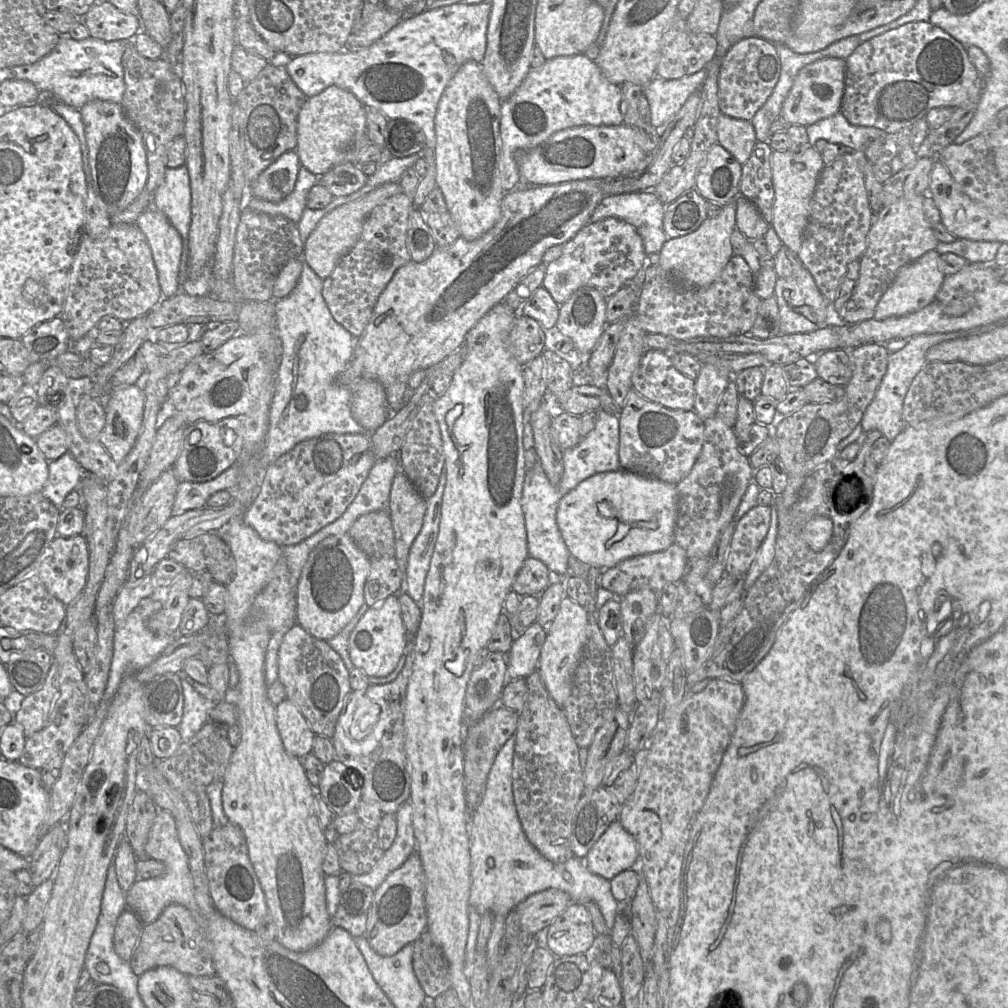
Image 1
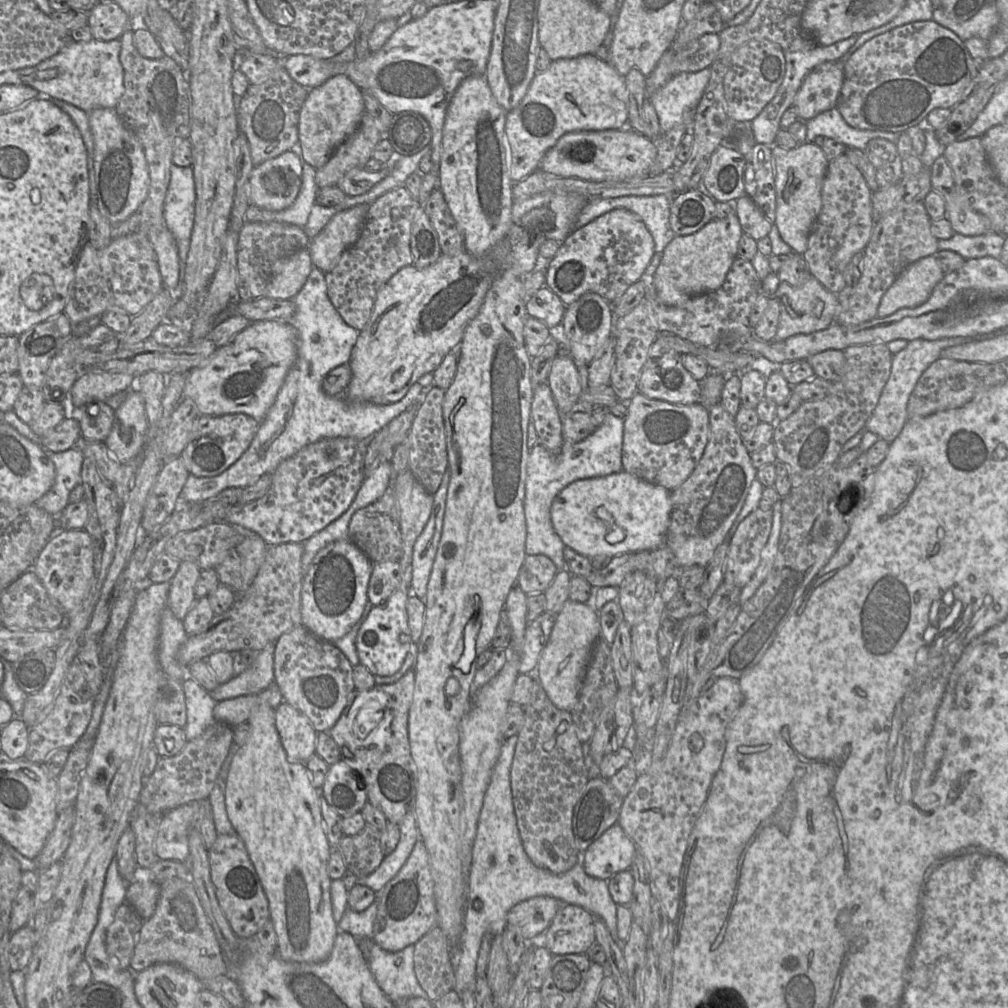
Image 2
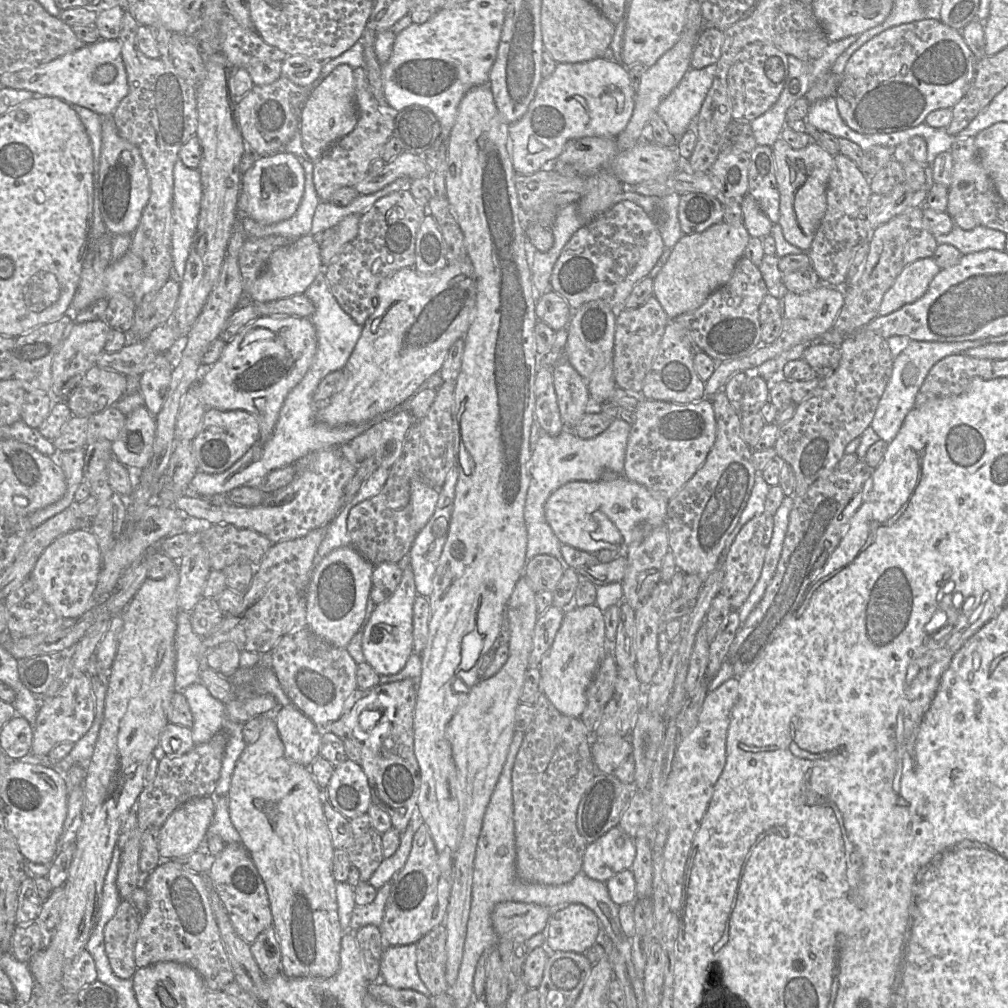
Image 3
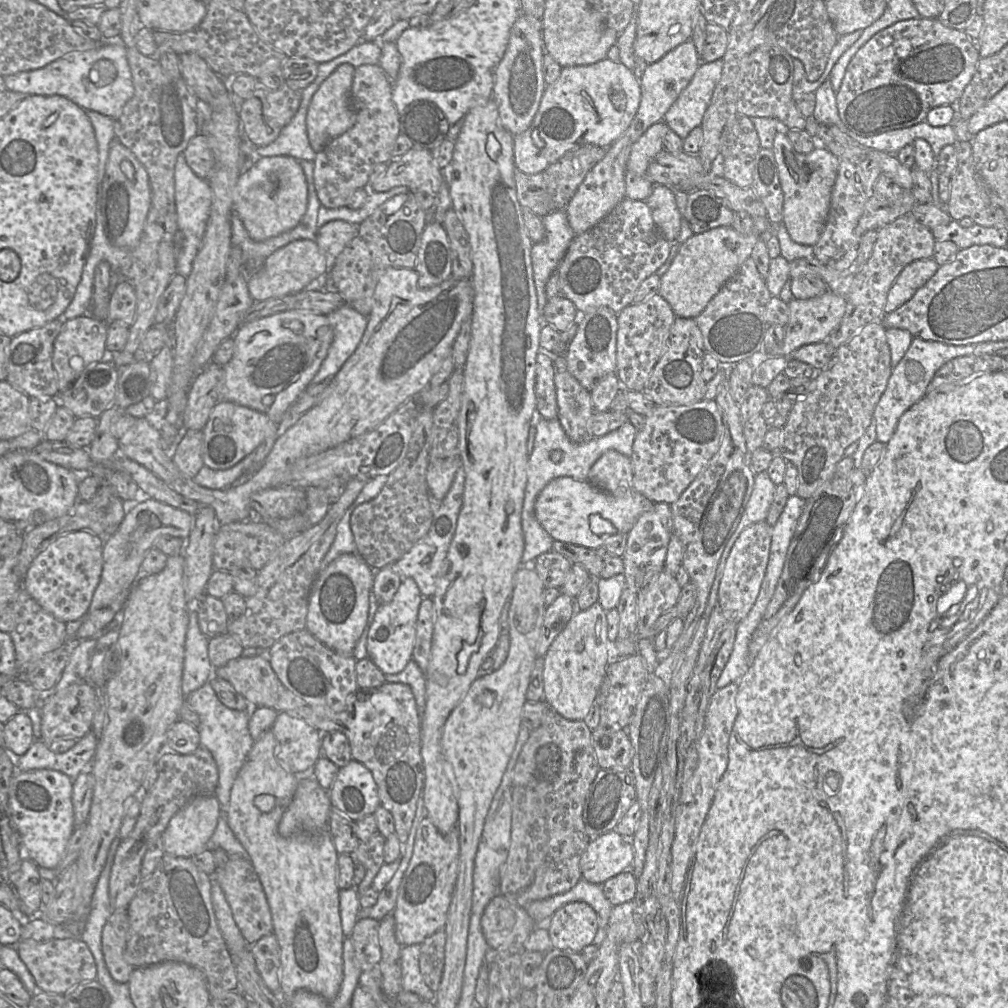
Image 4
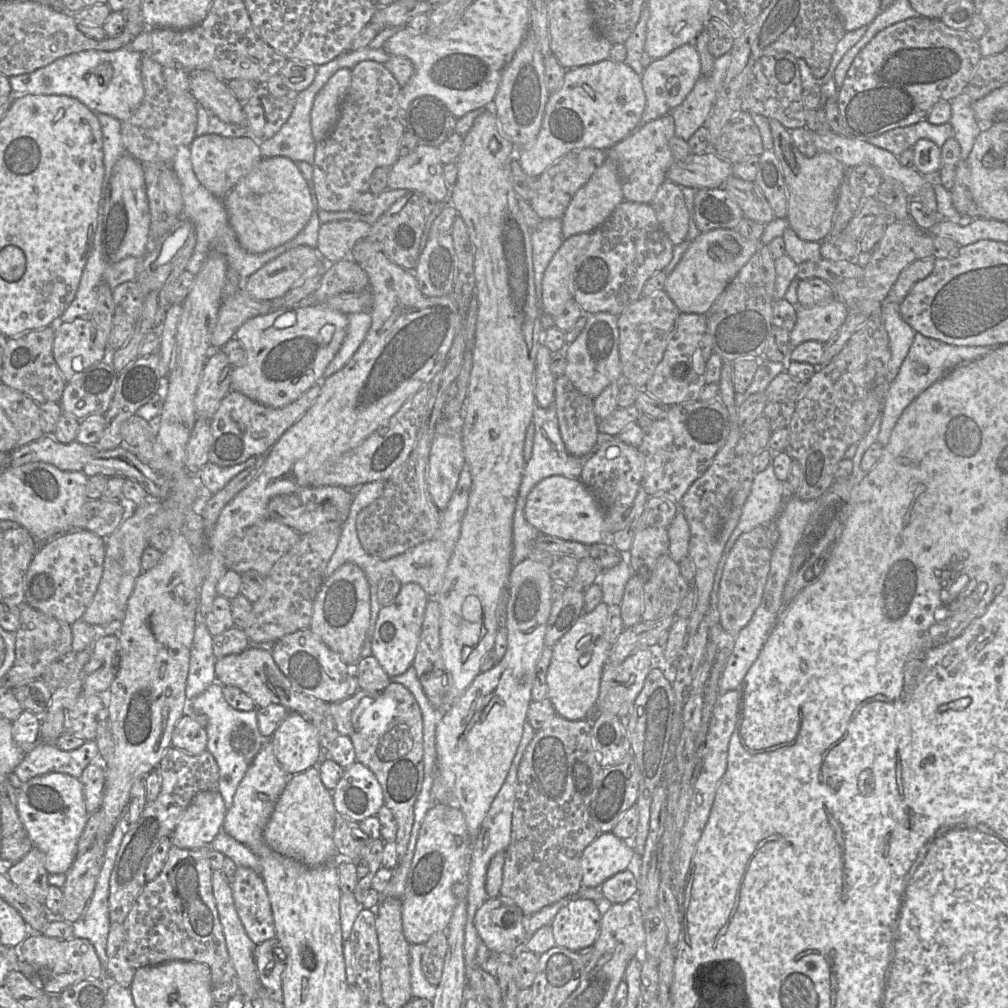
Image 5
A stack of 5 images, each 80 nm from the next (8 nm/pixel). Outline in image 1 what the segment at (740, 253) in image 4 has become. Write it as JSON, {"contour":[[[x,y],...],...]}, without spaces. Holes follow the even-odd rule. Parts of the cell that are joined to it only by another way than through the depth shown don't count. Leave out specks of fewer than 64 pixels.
{"contour":[[[733,201],[724,205],[717,217],[708,217],[694,232],[667,240],[658,253],[659,265],[678,287],[709,286],[719,277],[734,255],[730,238],[735,229],[736,203]]]}

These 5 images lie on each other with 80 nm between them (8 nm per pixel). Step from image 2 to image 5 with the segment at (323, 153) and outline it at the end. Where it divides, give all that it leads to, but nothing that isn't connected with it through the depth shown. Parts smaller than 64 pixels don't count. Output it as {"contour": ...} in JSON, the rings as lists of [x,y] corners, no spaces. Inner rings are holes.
{"contour":[[[338,70],[316,95],[311,110],[311,130],[316,143],[327,137],[336,124],[342,101],[351,84],[351,70]]]}

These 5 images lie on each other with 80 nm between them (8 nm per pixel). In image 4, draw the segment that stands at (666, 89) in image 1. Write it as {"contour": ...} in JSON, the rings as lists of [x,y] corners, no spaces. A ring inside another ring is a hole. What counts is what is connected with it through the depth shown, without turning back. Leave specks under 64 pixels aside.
{"contour":[[[722,59],[708,63],[701,62],[690,83],[680,93],[676,101],[666,112],[663,120],[668,127],[683,140],[695,127],[701,125],[704,113],[710,104],[714,89],[721,78],[722,68]]]}

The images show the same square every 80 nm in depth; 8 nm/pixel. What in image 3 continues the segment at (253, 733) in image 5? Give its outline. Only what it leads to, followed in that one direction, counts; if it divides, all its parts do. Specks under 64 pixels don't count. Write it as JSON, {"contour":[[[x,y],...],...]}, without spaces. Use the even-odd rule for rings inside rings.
{"contour":[[[199,680],[181,690],[186,698],[193,716],[192,738],[195,745],[208,742],[216,733],[224,732],[228,737],[225,753],[222,761],[220,778],[215,789],[218,796],[228,796],[232,774],[236,763],[246,748],[247,744],[243,738],[243,724],[231,720],[226,713],[225,704],[211,695],[207,687]]]}

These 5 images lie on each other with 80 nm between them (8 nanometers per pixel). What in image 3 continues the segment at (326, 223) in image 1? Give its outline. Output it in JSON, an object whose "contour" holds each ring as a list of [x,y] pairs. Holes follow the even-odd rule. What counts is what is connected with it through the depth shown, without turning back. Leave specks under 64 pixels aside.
{"contour":[[[357,214],[348,215],[336,226],[318,235],[322,236],[320,255],[324,266],[328,265],[345,245],[356,238],[360,216]]]}

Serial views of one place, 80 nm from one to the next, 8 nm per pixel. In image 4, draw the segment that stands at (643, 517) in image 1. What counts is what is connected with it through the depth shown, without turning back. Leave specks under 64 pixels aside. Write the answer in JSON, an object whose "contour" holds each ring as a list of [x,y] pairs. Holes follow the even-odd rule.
{"contour":[[[564,476],[551,480],[539,493],[535,502],[535,515],[554,540],[599,548],[620,540],[620,534],[629,534],[639,516],[653,503],[636,490],[613,496],[589,481]]]}

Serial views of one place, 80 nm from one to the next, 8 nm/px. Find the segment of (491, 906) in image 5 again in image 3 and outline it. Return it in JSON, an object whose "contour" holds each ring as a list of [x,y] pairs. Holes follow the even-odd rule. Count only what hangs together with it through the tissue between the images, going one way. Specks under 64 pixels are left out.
{"contour":[[[507,901],[495,906],[491,919],[499,939],[528,940],[547,927],[550,916],[551,911],[541,905]]]}

